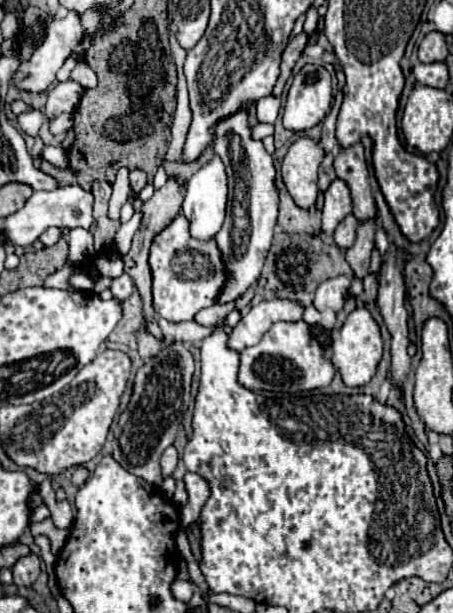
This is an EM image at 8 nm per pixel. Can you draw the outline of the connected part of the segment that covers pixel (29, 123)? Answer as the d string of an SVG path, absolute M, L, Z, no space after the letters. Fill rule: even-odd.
M28 107L28 111L18 115L18 125L26 135L38 135L40 125L46 121L46 117L40 109Z

